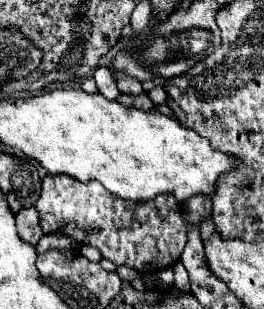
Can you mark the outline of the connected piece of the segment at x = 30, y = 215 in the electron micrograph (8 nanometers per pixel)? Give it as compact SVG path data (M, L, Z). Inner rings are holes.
M34 207L24 209L16 215L16 225L18 225L18 235L22 241L36 245L40 241L40 237L44 235L40 231L40 223L38 223L38 211Z

